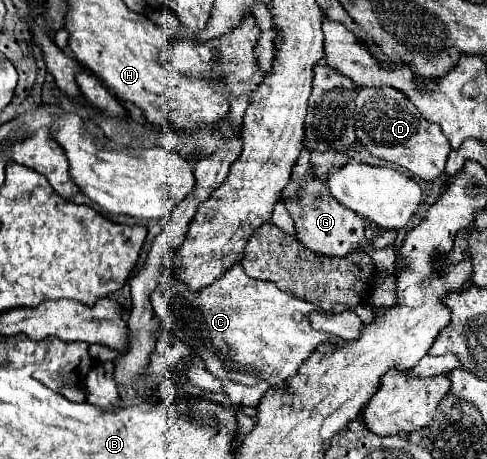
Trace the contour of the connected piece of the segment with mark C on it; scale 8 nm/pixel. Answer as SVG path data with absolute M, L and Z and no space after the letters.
M234 262L216 280L216 284L210 284L202 290L192 290L176 278L168 278L168 282L164 282L152 296L152 310L160 320L160 328L170 330L178 340L190 346L192 354L204 360L212 376L216 376L218 380L232 380L246 386L254 386L262 380L268 382L272 388L282 386L286 378L298 372L300 364L316 350L318 344L336 342L332 334L324 334L312 328L308 314L320 310L318 306L282 292L274 282L262 282L250 278L240 262Z

